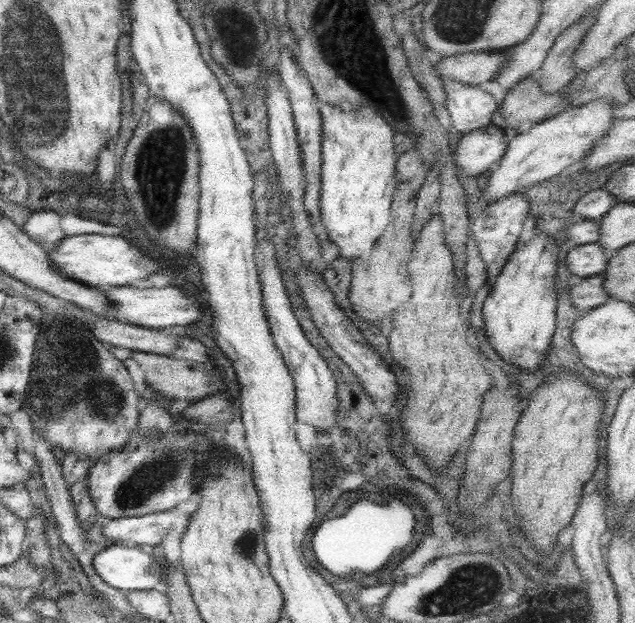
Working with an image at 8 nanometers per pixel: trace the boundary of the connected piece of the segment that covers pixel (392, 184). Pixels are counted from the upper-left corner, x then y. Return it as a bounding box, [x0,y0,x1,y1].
[316,101,396,263]

